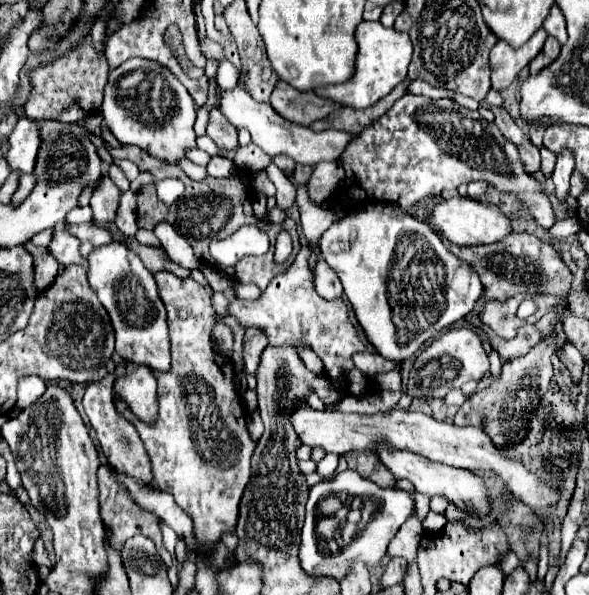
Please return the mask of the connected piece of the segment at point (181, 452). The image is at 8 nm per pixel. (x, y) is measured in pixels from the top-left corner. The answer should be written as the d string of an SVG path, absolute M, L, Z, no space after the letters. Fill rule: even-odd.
M169 271L155 273L155 281L167 307L173 355L171 371L157 373L159 421L149 427L137 421L123 401L115 401L115 405L139 431L153 465L153 481L157 487L171 493L175 503L193 517L201 545L211 545L221 539L221 533L233 531L237 525L239 501L249 483L249 465L255 443L249 437L247 425L239 425L233 415L233 405L239 397L235 389L233 361L221 357L219 369L217 353L211 345L209 335L215 325L211 291L193 279L179 279Z

